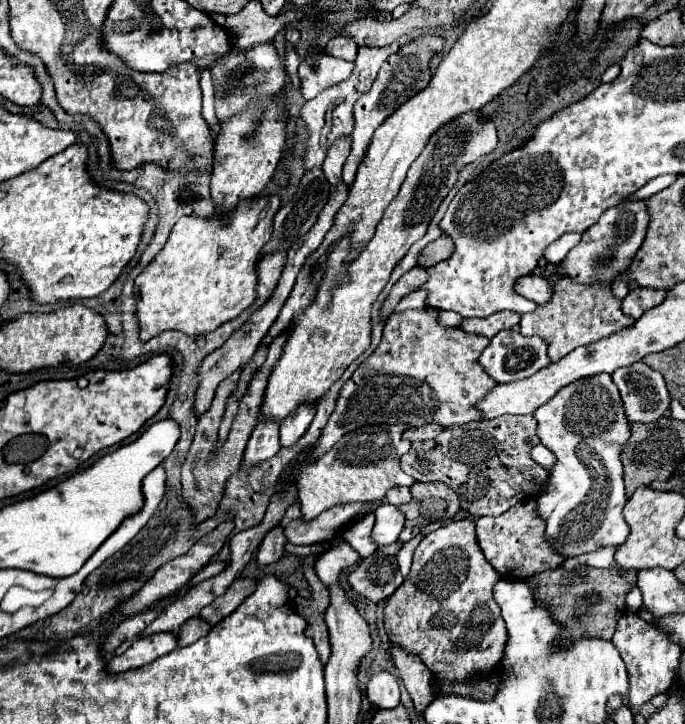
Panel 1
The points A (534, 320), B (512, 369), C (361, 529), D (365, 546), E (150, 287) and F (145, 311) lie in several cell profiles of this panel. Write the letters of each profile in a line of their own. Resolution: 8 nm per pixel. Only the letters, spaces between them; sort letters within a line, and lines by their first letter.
A
B
C D
E F

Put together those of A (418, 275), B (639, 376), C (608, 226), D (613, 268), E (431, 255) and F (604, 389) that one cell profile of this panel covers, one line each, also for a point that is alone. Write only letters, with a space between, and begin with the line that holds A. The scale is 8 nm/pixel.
A
B
C D
E
F

